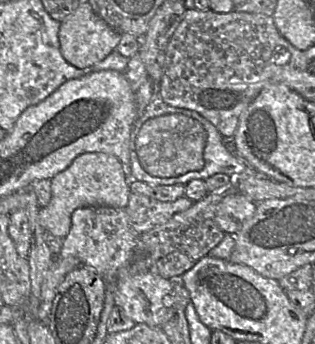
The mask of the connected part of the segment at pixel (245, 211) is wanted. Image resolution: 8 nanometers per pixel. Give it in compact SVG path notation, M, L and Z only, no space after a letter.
M241 193L223 199L216 208L215 221L225 234L235 235L256 212L254 201Z

